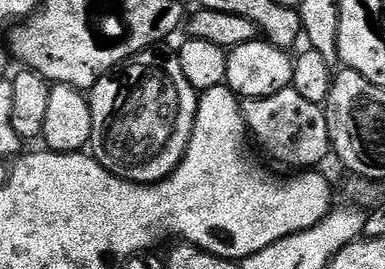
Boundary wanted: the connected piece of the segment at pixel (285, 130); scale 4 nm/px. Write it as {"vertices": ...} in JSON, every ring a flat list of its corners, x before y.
{"vertices":[[283,88,278,90,278,94,270,94,266,98,244,100,242,107,251,139,264,147,266,155,292,168,288,170,312,170,330,156,332,143,324,109,302,98,298,90]]}

